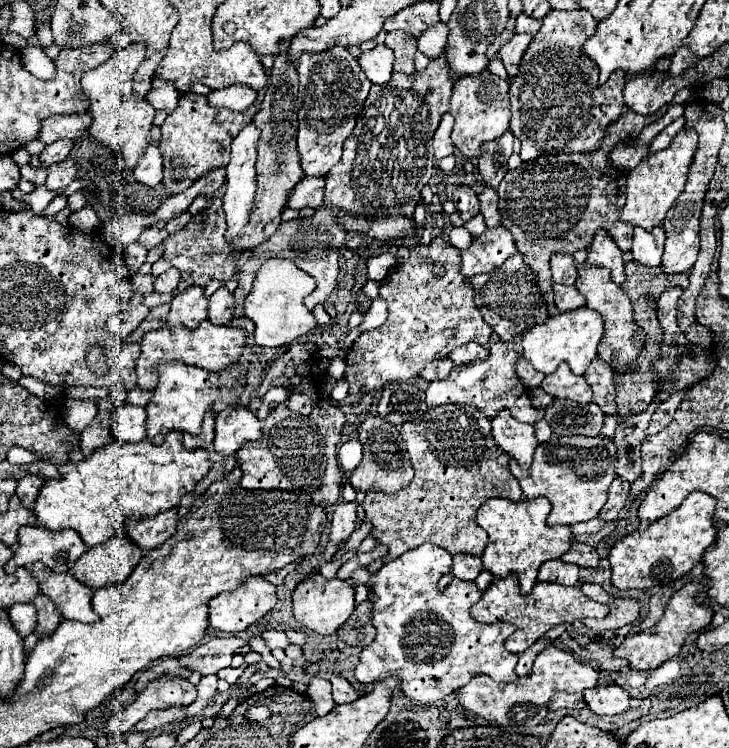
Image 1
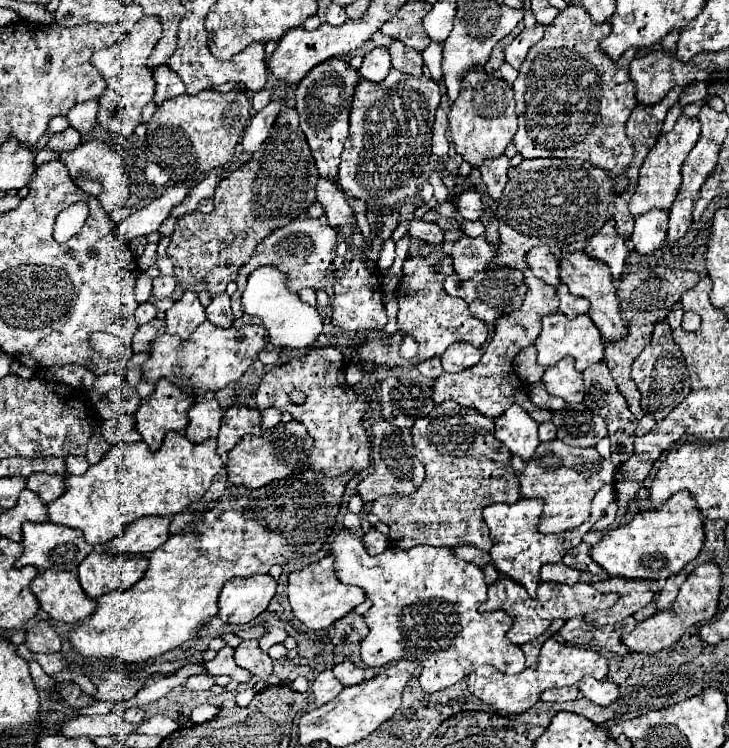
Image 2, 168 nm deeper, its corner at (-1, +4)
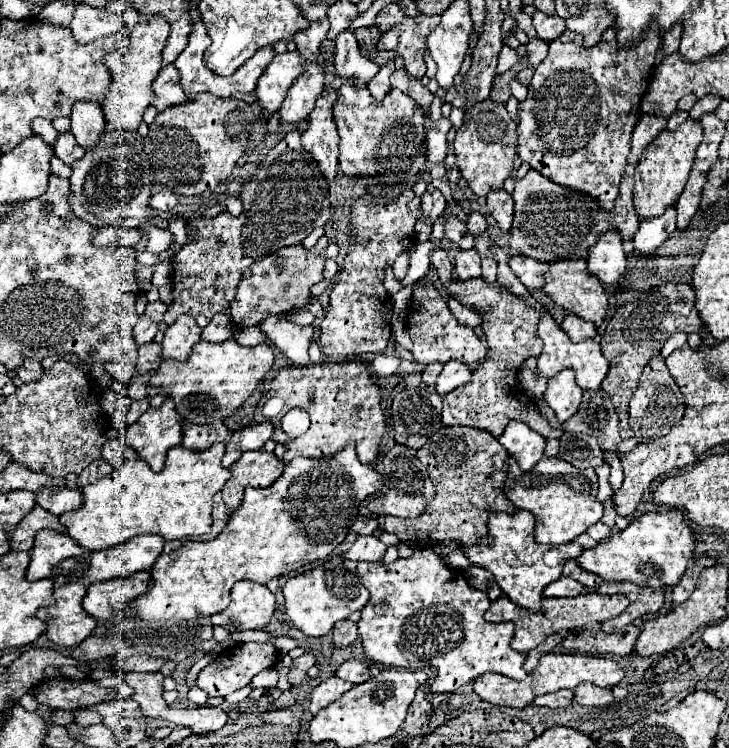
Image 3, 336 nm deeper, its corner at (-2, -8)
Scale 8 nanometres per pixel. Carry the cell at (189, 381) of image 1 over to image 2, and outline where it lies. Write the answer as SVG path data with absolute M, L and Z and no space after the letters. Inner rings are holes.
M168 380L156 382L152 396L142 398L138 410L134 412L134 428L140 432L142 440L156 452L162 446L162 438L170 430L184 430L188 424L188 408L194 404L194 396L180 392L176 384Z

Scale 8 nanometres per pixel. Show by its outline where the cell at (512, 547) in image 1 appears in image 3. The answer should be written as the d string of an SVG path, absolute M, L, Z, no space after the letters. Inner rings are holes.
M517 510L515 514L491 514L489 516L489 542L485 548L479 546L467 546L465 552L469 560L475 566L481 566L489 570L505 596L509 596L515 604L529 608L531 612L539 612L541 600L543 600L543 588L557 580L563 572L563 564L573 558L575 554L581 556L583 546L577 544L577 548L565 544L565 546L541 546L533 540L533 528L535 520L533 514L527 510Z

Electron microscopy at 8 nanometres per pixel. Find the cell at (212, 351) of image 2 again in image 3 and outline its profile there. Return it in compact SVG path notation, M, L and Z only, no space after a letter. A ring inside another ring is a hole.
M235 340L227 342L197 342L185 362L163 360L151 376L151 386L161 388L175 400L175 408L183 420L193 424L213 424L231 416L257 388L265 372L273 366L273 348L269 344L241 346Z

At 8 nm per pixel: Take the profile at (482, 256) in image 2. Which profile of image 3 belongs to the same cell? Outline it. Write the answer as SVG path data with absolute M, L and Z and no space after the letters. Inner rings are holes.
M475 248L459 250L459 254L455 258L455 274L457 274L457 280L461 280L461 282L481 276L481 258Z

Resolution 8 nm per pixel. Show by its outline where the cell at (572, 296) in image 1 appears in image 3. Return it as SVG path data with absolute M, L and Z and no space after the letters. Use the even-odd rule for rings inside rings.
M571 314L565 316L561 328L569 334L569 338L571 338L573 342L579 342L579 340L583 340L583 338L595 338L595 336L599 334L599 330L597 330L597 326L595 326L593 322L581 320L579 316L571 316Z

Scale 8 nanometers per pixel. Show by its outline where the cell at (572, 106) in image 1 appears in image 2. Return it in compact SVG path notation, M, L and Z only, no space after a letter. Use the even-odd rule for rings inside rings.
M578 6L562 10L550 26L546 26L544 38L534 44L520 68L516 82L512 84L516 112L520 128L514 136L514 146L524 158L576 158L586 160L596 168L608 172L614 180L614 192L624 192L628 186L628 164L632 162L634 148L626 136L626 122L630 112L638 106L636 88L630 76L616 76L624 66L624 60L612 60L600 52L600 38L608 36L608 22L594 24L592 18Z

